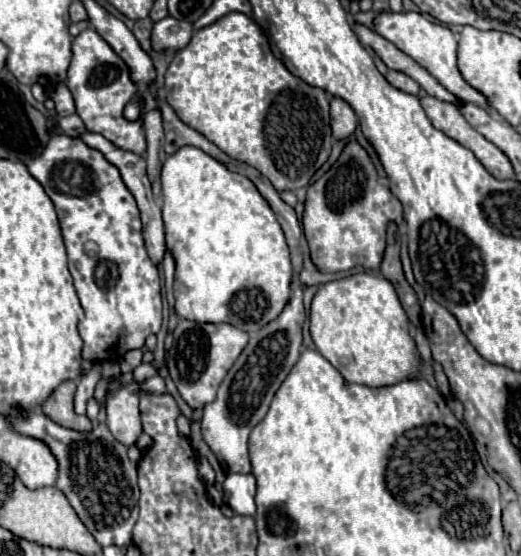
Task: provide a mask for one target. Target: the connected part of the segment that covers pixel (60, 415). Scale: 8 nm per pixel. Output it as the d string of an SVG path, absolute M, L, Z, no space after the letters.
M67 380L63 384L59 384L53 394L41 404L41 410L57 424L77 430L77 432L89 432L91 430L91 422L87 416L77 416L73 412L73 394L75 394L75 382Z

